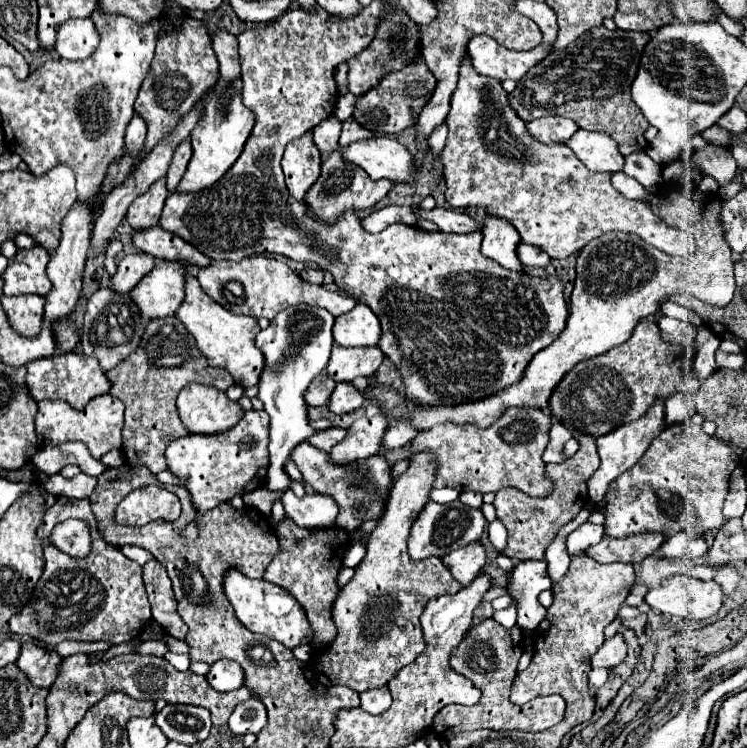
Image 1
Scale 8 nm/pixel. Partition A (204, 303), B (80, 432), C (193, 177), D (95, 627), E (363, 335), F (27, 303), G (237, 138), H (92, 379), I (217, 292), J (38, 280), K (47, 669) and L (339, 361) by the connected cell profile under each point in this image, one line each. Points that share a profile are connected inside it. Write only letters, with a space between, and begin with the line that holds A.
A
B
C G
D
E
F
H
I
J
K
L

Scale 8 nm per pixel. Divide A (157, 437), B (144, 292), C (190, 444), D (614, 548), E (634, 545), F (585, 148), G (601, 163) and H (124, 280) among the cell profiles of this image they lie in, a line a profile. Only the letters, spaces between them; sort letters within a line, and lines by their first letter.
A
B
C
D E
F G
H

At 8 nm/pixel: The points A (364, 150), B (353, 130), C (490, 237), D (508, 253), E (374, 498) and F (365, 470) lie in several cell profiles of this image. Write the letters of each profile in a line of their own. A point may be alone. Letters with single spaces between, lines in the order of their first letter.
A
B
C D
E F

